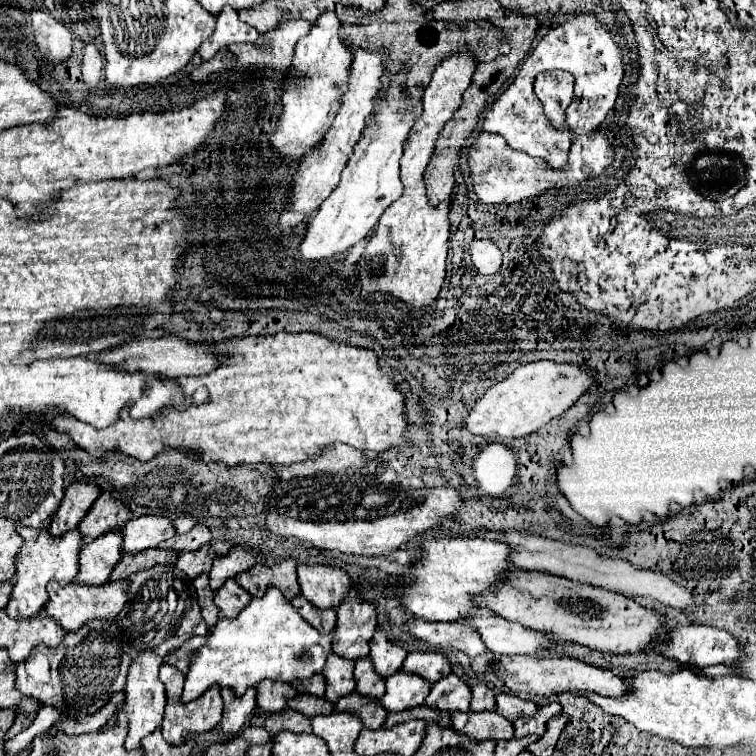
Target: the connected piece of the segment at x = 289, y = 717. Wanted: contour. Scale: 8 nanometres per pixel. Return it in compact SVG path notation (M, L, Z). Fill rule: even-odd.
M285 709L281 713L269 715L265 721L265 729L269 735L277 735L281 731L293 731L293 733L311 733L311 719L299 711Z

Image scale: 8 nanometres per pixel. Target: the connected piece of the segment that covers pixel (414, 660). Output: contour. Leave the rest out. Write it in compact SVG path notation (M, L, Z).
M415 651L407 655L407 659L403 661L403 669L415 675L421 675L431 683L437 683L439 679L451 673L451 663L443 653Z

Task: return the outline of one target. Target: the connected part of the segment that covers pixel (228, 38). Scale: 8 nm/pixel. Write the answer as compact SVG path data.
M229 5L223 7L223 11L217 15L217 27L213 35L201 43L199 55L203 59L211 59L219 49L231 45L231 43L245 43L245 41L255 41L259 37L259 31L253 29L251 25L245 25L237 11Z

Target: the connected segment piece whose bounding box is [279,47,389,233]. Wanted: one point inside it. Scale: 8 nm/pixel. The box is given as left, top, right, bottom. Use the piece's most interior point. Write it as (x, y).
(317, 175)

